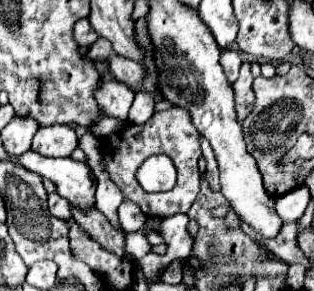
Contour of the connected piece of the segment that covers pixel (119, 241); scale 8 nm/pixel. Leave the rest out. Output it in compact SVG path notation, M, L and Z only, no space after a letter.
M73 207L71 211L73 211L75 221L81 225L83 231L87 231L87 235L89 235L91 239L95 239L101 247L107 247L109 253L113 253L113 255L117 255L117 257L125 257L125 251L123 251L123 243L125 243L125 241L123 241L123 235L125 235L125 233L115 231L115 229L109 225L107 217L105 217L101 211L93 209L93 211L87 211L87 215L81 213L81 211L77 211L75 207Z

